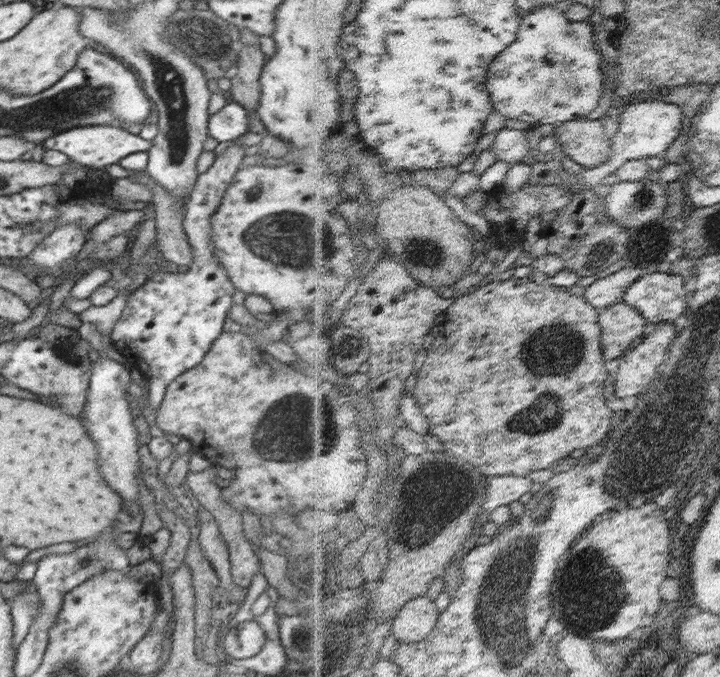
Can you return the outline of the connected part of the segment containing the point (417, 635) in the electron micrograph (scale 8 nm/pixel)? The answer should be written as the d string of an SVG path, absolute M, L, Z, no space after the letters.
M429 594L411 600L394 619L392 634L402 643L426 640L436 630L442 613Z

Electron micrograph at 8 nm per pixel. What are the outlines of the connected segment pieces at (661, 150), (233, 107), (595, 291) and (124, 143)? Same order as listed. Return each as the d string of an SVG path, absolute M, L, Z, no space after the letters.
M644 101L622 106L616 112L620 129L613 138L613 153L606 164L593 169L586 169L578 179L587 186L600 185L600 181L617 173L629 160L665 156L669 148L683 134L685 127L685 110L679 105L664 101Z
M228 103L214 116L209 117L209 136L218 142L233 141L247 132L249 121L248 111L238 103Z
M624 268L604 279L596 280L584 294L600 312L623 301L628 289L642 278L642 268Z
M116 124L79 126L63 130L42 142L47 149L64 152L70 161L96 168L117 164L117 160L135 152L147 152L151 145L147 138L142 139Z

